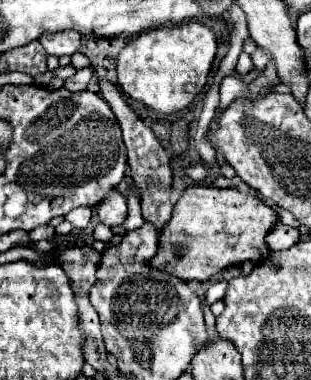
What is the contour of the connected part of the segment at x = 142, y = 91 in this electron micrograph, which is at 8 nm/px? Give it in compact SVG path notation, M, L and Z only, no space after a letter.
M182 22L176 26L160 26L144 30L128 40L118 56L118 86L132 100L144 102L148 108L170 114L186 108L208 82L214 60L214 32L200 22Z

